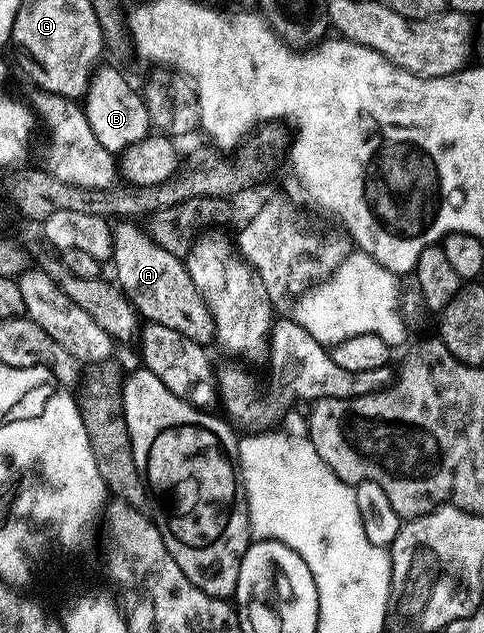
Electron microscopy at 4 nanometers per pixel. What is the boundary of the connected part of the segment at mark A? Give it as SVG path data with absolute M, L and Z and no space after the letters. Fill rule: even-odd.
M147 232L136 239L118 237L118 241L112 241L110 265L116 268L115 284L119 285L129 303L145 322L153 321L153 326L178 331L186 335L186 339L194 339L199 345L207 346L213 340L216 328L212 323L212 312L204 302L204 294L189 275L187 264L181 258L170 255L170 251L166 251L158 243L154 243Z

